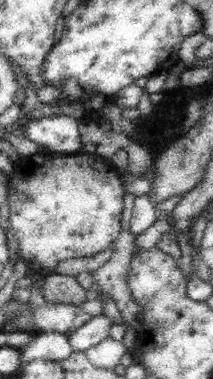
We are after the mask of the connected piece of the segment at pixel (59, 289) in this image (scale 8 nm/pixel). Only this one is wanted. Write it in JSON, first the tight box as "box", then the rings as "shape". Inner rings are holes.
{"box":[42,274,85,305],"shape":[[[51,274],[44,277],[42,289],[44,298],[51,303],[81,305],[85,302],[85,290],[76,280],[76,276]]]}

